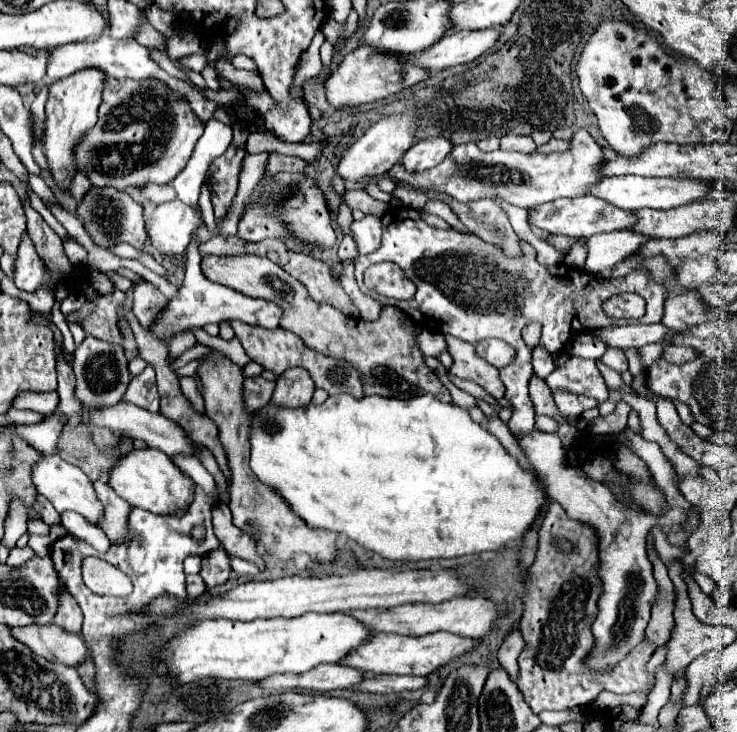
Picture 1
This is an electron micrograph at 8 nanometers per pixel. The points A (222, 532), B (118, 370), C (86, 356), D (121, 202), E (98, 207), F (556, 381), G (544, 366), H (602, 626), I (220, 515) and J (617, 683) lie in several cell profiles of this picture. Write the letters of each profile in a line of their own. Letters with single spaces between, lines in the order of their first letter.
A I
B C
D E
F
G
H
J

